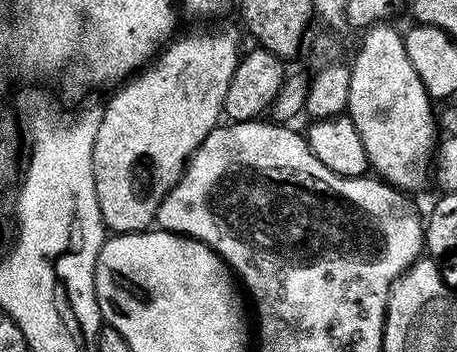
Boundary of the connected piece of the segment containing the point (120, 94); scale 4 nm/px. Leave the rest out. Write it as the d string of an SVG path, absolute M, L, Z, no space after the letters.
M216 27L213 31L192 31L189 35L182 36L181 39L179 37L173 38L151 62L131 76L130 81L117 86L111 92L113 95L109 97L108 104L103 104L98 133L94 133L92 160L94 161L94 189L98 195L98 209L102 213L102 221L109 232L117 235L129 235L135 231L149 230L156 223L156 214L162 201L168 196L170 189L174 189L176 182L183 177L188 160L200 148L202 141L206 141L208 134L221 122L224 115L226 89L230 89L230 77L234 77L234 69L239 65L242 54L242 48L240 48L241 32L237 31L232 27Z

